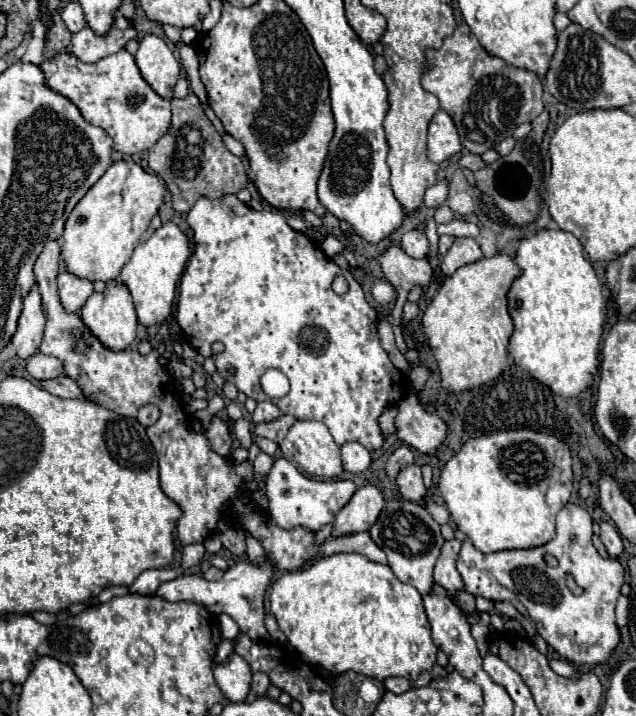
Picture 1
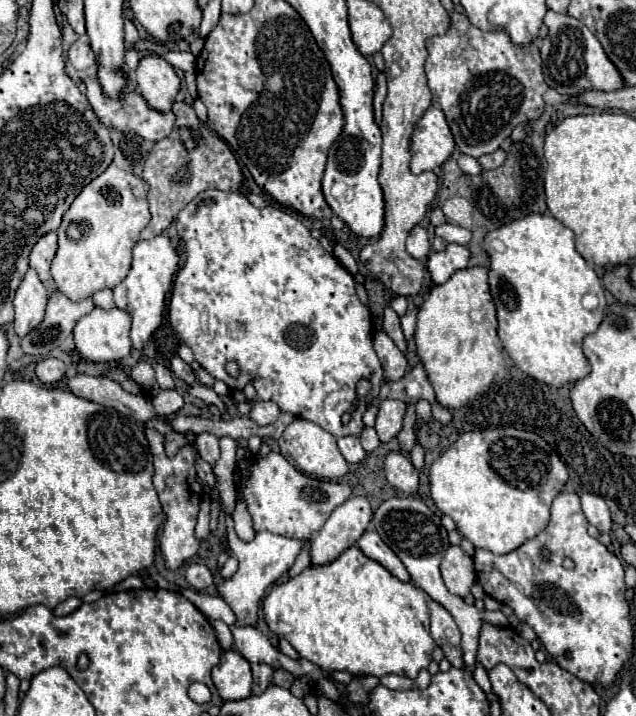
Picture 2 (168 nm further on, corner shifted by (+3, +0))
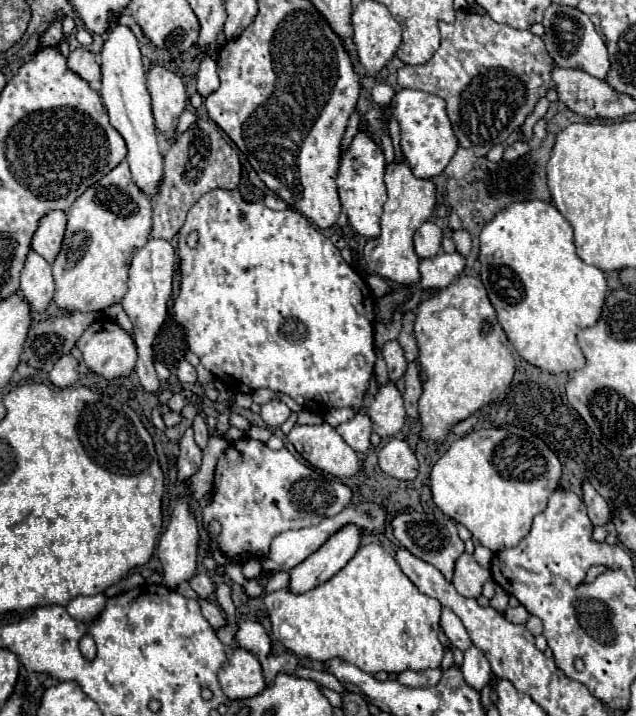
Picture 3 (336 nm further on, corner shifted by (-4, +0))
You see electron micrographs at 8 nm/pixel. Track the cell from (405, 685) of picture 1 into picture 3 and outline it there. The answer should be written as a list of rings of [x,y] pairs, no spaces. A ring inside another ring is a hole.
[[[402,671],[398,675],[398,681],[406,687],[426,687],[428,685],[428,677],[424,671]]]

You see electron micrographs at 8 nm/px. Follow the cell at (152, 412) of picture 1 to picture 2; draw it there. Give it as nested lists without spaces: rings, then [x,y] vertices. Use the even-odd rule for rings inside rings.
[[[159,391],[153,399],[153,409],[157,413],[157,417],[167,417],[171,413],[177,413],[183,407],[183,397],[177,391]]]

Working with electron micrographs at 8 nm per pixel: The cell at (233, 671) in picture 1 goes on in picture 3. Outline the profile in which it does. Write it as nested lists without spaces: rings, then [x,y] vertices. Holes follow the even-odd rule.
[[[236,649],[218,671],[220,687],[228,699],[248,699],[258,695],[266,683],[260,661],[246,649]]]

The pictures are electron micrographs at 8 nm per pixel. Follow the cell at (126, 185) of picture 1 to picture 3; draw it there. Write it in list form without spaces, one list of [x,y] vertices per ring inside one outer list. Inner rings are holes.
[[[122,161],[118,167],[114,167],[106,177],[96,181],[92,187],[88,187],[68,209],[68,227],[66,237],[62,241],[62,249],[58,257],[52,263],[54,269],[54,303],[68,311],[104,311],[106,307],[120,303],[124,293],[128,291],[128,267],[134,257],[134,253],[146,245],[152,229],[152,201],[132,183],[128,163]]]

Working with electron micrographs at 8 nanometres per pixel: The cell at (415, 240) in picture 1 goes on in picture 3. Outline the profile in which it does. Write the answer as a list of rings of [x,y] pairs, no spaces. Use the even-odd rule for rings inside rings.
[[[426,221],[414,235],[414,247],[420,259],[436,257],[440,253],[440,243],[442,243],[442,231],[432,221]]]

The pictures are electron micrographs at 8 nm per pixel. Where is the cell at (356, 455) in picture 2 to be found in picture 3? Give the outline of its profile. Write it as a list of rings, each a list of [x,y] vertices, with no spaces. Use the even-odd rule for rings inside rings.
[[[356,413],[350,421],[338,425],[336,431],[354,451],[366,451],[370,447],[370,425],[367,414]]]

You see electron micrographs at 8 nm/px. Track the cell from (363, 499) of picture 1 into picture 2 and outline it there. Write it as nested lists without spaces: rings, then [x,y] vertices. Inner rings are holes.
[[[349,497],[311,537],[311,565],[325,565],[353,547],[367,531],[373,511],[367,497]]]

